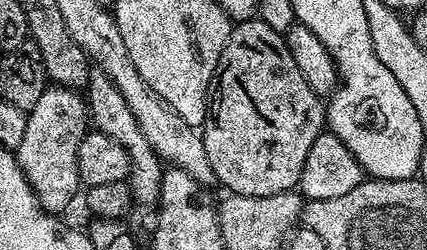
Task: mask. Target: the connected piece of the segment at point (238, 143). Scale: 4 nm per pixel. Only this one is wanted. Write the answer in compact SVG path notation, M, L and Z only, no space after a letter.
M258 17L237 23L230 31L228 44L224 44L224 52L216 64L214 81L210 84L210 96L206 99L206 120L200 133L204 140L204 152L208 152L208 164L212 164L212 172L219 183L227 186L230 194L243 194L244 196L276 196L289 190L294 190L302 181L304 160L308 158L308 151L316 141L316 136L324 133L326 126L326 108L323 99L312 88L308 88L308 80L296 68L296 60L292 60L292 52L288 52L288 44L283 35L277 34L268 24L261 22Z

